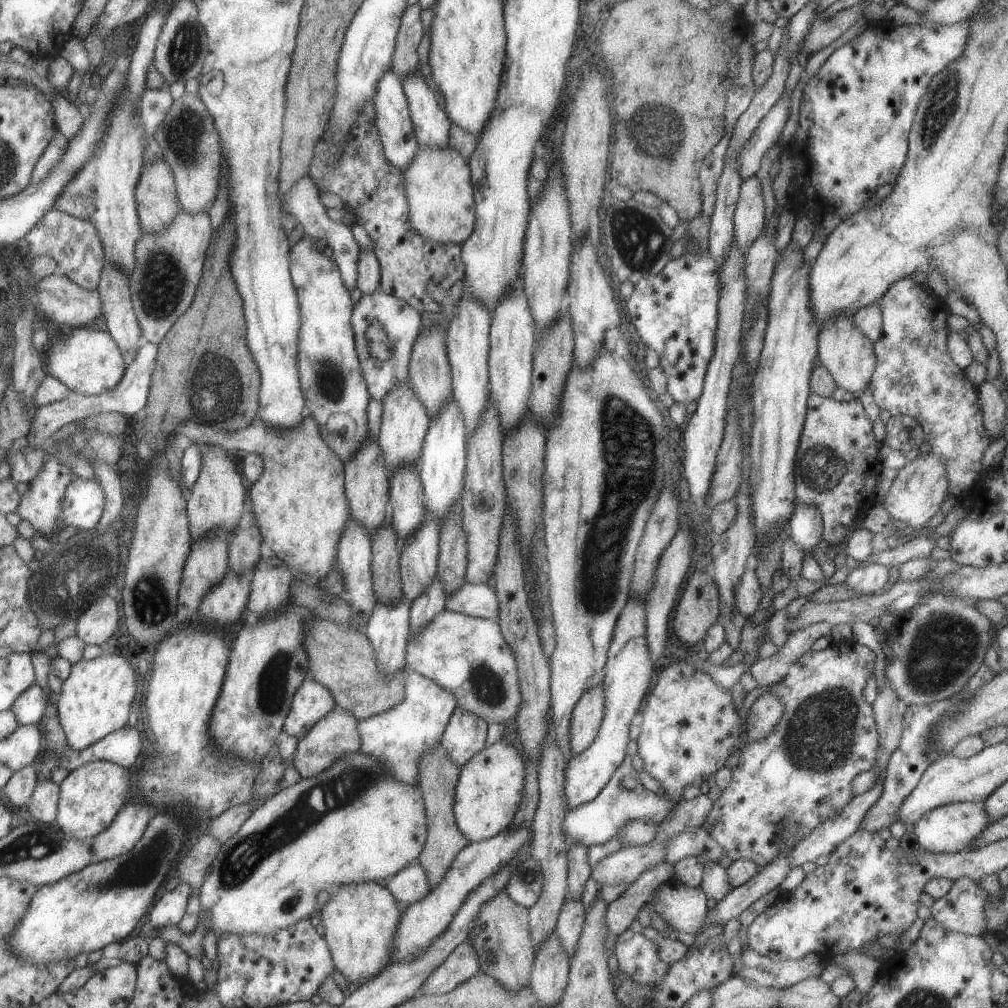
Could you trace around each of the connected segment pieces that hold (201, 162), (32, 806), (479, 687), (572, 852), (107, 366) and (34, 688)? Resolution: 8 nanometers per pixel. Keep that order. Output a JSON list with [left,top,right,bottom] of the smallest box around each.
[[154,92,222,215],[27,780,58,824],[405,610,522,725],[566,843,590,901],[45,326,127,395],[9,683,47,725]]

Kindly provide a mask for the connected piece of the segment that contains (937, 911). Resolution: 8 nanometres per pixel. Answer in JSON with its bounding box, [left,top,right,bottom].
[930,878,986,936]

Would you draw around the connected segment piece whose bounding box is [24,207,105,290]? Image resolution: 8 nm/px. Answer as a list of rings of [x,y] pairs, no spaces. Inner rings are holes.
[[[52,207],[24,239],[29,244],[28,256],[48,255],[57,264],[57,274],[64,275],[84,290],[97,287],[105,265],[104,251],[96,229],[87,220],[63,216],[62,212]]]

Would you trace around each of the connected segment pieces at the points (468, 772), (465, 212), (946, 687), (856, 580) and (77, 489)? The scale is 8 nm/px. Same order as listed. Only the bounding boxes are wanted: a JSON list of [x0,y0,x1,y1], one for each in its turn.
[[455,739,525,843],[399,146,475,246],[883,592,997,706],[843,564,888,594],[60,475,104,529]]

